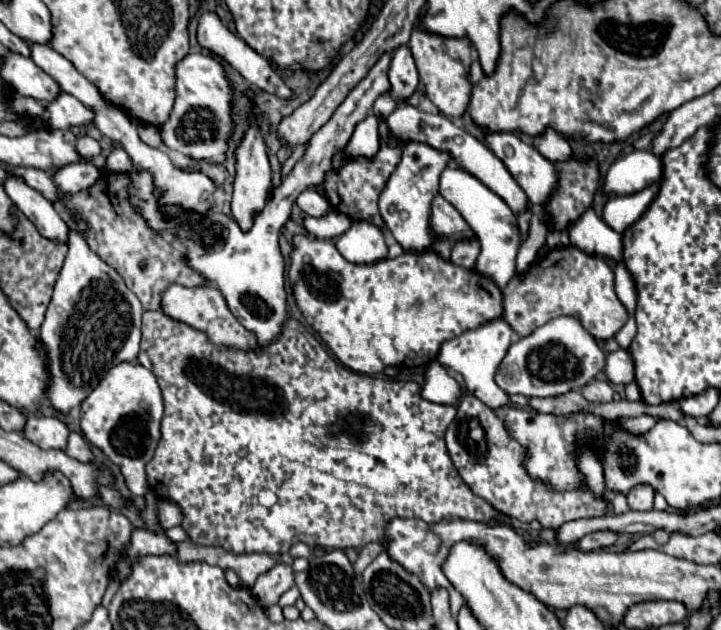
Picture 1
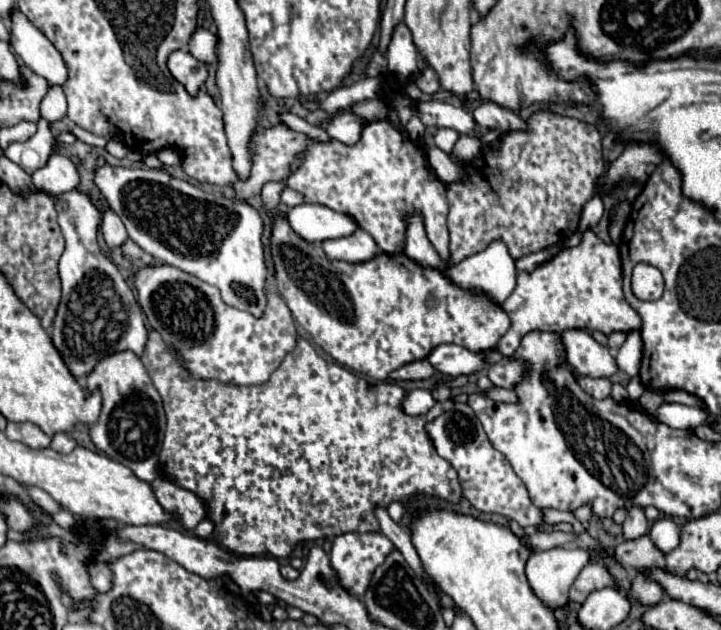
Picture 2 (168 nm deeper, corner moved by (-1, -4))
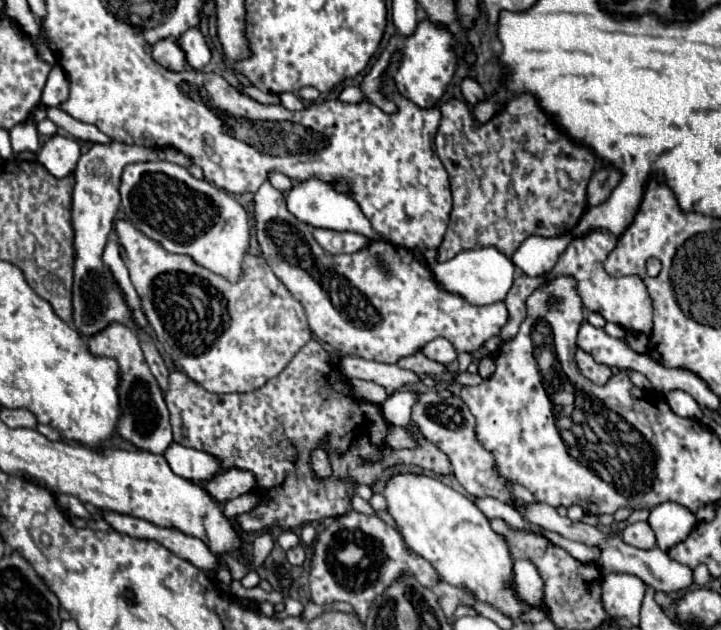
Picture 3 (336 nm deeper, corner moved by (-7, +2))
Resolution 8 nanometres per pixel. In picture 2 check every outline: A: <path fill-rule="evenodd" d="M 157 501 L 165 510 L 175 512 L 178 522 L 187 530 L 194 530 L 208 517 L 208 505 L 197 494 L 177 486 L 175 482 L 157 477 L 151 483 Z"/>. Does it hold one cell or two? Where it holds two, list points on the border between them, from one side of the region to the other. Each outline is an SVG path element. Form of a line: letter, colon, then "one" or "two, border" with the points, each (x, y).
A: one

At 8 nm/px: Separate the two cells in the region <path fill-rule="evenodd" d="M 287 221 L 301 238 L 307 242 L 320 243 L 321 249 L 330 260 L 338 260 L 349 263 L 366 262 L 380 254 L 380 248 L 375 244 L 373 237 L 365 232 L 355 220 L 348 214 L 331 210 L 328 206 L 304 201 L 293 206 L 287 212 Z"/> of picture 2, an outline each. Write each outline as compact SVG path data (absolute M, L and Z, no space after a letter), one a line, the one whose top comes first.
M306 201L289 209L287 221L301 238L313 243L344 238L359 228L357 222L348 214Z
M357 228L353 234L344 238L335 238L320 242L321 249L330 260L349 263L366 262L380 254L380 248L375 244L373 237L362 228Z

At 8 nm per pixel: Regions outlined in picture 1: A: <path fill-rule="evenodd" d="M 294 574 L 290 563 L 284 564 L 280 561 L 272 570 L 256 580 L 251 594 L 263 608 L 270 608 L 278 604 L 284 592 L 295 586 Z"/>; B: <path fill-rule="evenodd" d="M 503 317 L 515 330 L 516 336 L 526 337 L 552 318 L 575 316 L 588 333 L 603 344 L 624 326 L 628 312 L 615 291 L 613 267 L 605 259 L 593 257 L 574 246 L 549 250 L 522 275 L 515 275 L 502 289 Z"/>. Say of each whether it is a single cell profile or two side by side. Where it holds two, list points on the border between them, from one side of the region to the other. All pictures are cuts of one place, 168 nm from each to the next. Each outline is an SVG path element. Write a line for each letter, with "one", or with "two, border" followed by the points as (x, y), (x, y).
A: one
B: one

